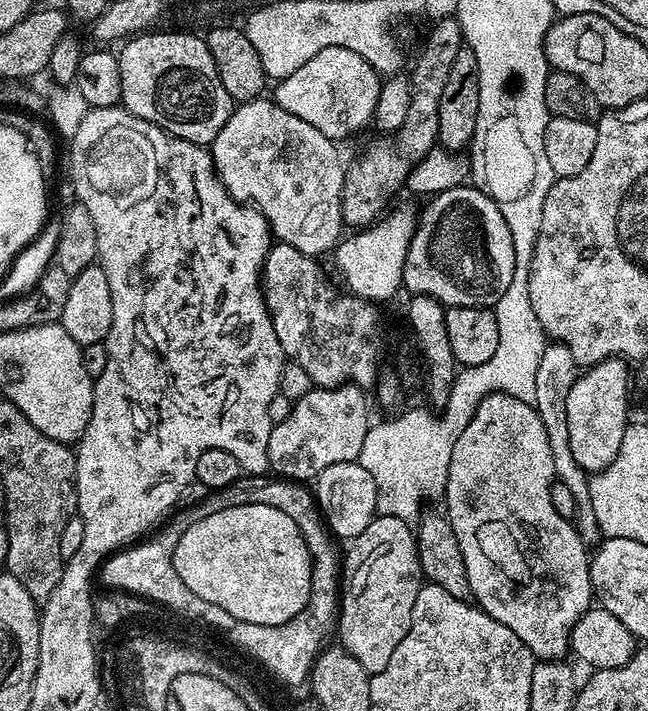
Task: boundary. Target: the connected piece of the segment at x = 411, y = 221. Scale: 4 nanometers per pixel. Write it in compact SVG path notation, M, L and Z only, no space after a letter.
M396 208L390 212L375 224L348 234L352 236L345 235L334 249L336 268L344 279L343 287L364 300L388 300L396 291L401 291L404 282L406 250L410 250L410 242L416 233L418 212L412 208Z

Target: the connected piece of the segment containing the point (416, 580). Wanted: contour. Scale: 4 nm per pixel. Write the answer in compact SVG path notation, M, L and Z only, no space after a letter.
M377 515L358 536L351 541L352 549L348 557L342 560L342 591L339 593L338 632L345 652L358 660L362 670L375 674L386 670L398 642L406 638L410 630L410 618L414 614L414 602L422 587L416 537L409 521L399 520L393 516Z

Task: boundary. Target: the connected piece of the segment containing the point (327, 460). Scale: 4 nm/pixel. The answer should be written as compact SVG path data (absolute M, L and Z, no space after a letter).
M342 384L338 388L313 387L310 394L295 401L290 410L290 418L286 422L273 424L268 447L268 467L277 477L286 481L312 482L316 476L335 463L348 463L359 461L362 442L366 442L366 434L370 427L368 420L368 400L365 389L354 384Z

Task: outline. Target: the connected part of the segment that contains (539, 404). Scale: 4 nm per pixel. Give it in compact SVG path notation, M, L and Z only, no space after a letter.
M550 342L545 345L540 362L538 362L537 377L534 378L533 407L536 413L542 418L542 424L546 427L546 434L550 441L550 450L554 459L556 480L562 482L572 493L575 502L575 514L573 524L576 532L582 538L584 544L589 546L597 545L602 538L598 518L594 513L594 506L589 490L589 475L582 470L581 466L574 459L570 449L569 430L567 429L566 399L570 394L570 386L576 381L578 365L569 348L559 342Z

